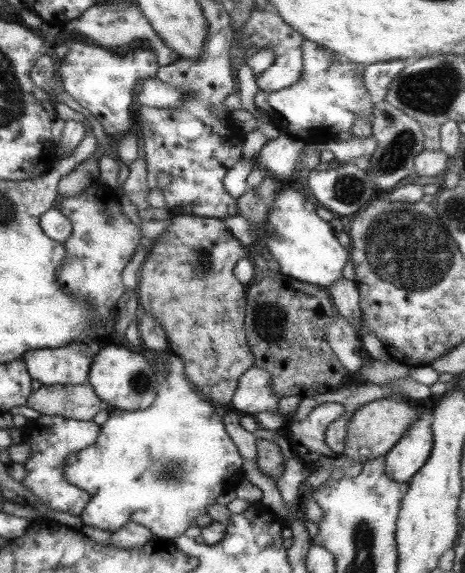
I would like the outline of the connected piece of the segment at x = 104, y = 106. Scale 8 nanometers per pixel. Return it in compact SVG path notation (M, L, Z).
M71 39L65 41L64 45L69 51L59 60L57 80L69 96L94 116L101 124L103 132L114 143L131 130L129 107L139 82L155 77L159 66L153 51L139 47L139 50L133 48L120 56L111 49L104 49L87 41Z

